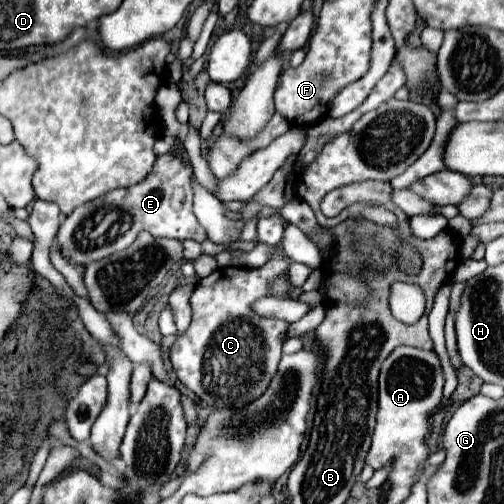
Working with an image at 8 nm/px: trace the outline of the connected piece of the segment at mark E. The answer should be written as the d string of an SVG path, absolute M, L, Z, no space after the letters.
M157 156L153 170L139 184L109 190L107 194L77 206L71 214L67 214L55 238L57 248L75 266L85 266L91 260L107 258L131 246L143 230L157 238L191 238L203 242L207 234L199 228L195 214L191 212L191 176L193 168L181 156Z

